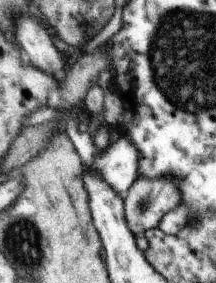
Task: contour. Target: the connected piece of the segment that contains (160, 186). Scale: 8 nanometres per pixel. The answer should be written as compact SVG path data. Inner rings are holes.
M139 177L129 189L126 217L132 231L144 241L149 229L184 202L179 177Z

